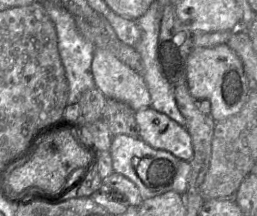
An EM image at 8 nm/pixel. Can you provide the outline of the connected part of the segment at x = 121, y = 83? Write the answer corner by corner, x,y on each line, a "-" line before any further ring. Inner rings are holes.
95,47
91,70
95,86
106,99
121,101
134,111
150,107
150,94
142,75
109,51

